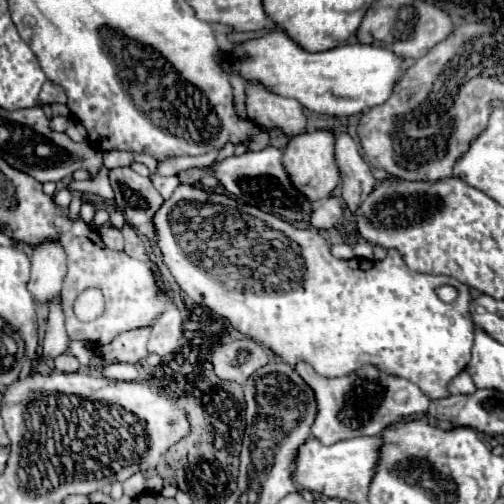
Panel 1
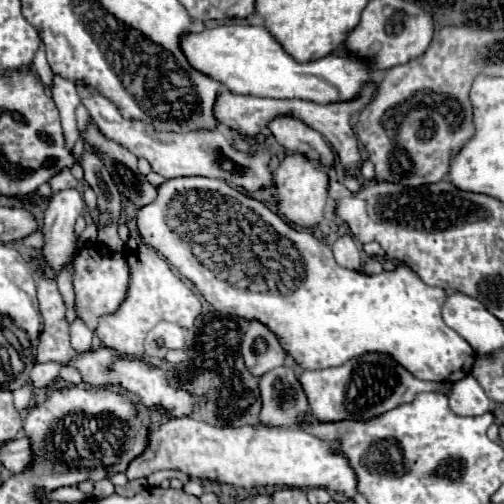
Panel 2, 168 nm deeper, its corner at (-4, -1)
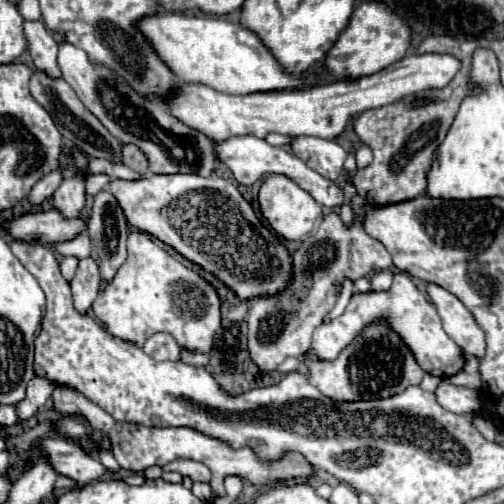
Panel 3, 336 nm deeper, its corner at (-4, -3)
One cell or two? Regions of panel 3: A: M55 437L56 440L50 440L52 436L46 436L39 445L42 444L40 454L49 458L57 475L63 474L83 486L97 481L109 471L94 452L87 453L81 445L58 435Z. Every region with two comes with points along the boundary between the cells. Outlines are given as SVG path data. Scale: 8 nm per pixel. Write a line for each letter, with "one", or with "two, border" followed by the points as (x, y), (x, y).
A: one

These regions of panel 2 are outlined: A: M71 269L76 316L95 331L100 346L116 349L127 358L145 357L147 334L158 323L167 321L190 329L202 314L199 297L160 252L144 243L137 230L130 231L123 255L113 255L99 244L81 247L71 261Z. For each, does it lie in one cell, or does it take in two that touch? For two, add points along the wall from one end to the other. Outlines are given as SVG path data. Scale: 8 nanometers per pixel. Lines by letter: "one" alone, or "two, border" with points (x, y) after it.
A: two, border (124, 255), (129, 272), (127, 293), (113, 312), (101, 314), (98, 317), (95, 330)

